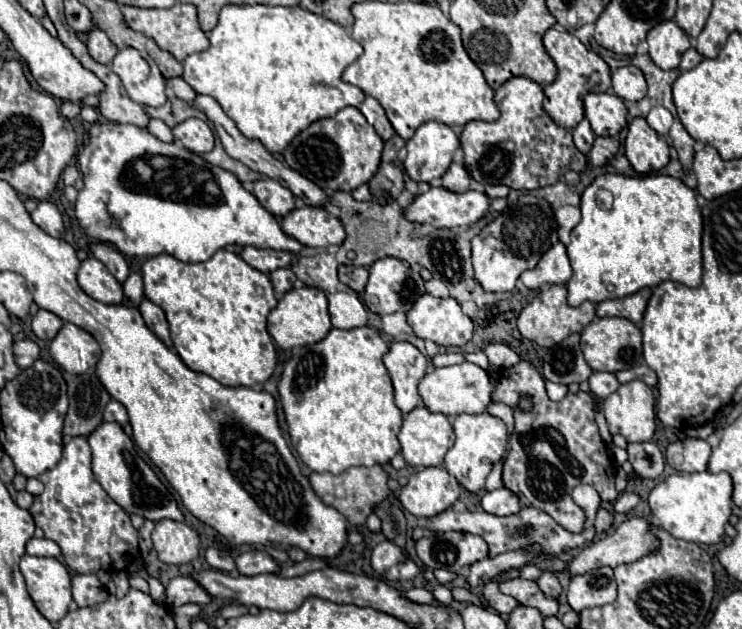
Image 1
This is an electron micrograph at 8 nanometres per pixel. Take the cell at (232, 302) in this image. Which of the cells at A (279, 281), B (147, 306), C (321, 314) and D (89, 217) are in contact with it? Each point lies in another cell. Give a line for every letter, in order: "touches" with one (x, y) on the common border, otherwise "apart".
A: touches (272, 285)
B: touches (165, 318)
C: touches (267, 327)
D: touches (184, 260)

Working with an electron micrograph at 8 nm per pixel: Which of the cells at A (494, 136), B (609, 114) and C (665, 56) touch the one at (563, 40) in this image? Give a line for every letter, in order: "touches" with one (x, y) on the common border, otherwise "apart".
A: touches (549, 114)
B: touches (587, 94)
C: apart

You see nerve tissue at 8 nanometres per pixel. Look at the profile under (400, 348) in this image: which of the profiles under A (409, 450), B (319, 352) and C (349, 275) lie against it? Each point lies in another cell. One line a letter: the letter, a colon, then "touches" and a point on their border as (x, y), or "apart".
A: touches (411, 410)
B: touches (391, 382)
C: apart

